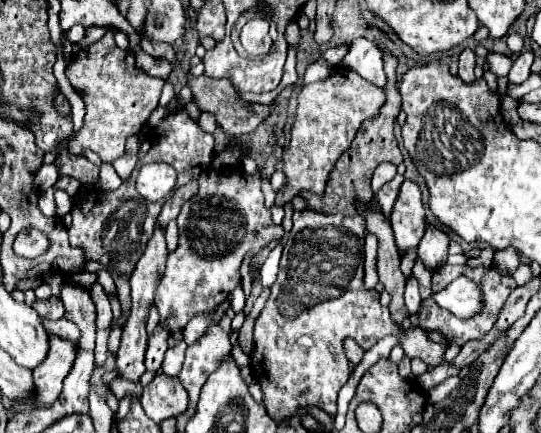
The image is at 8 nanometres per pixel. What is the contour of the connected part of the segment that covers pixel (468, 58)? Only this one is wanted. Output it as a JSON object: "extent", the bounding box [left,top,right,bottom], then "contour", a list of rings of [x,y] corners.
{"extent":[459,48,475,84],"contour":[[[465,48],[459,56],[459,76],[469,84],[475,80],[473,76],[473,68],[475,68],[475,54],[471,48]]]}

